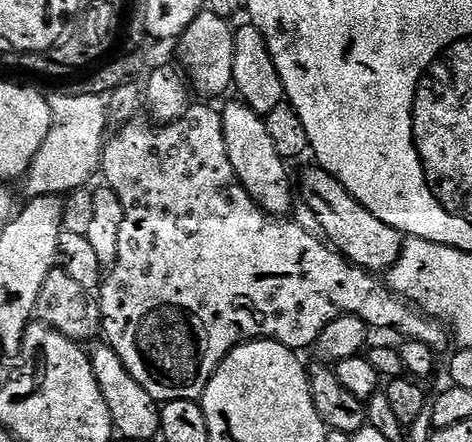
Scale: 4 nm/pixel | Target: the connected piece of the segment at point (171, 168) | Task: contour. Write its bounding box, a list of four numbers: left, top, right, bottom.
[97,104,449,404]

